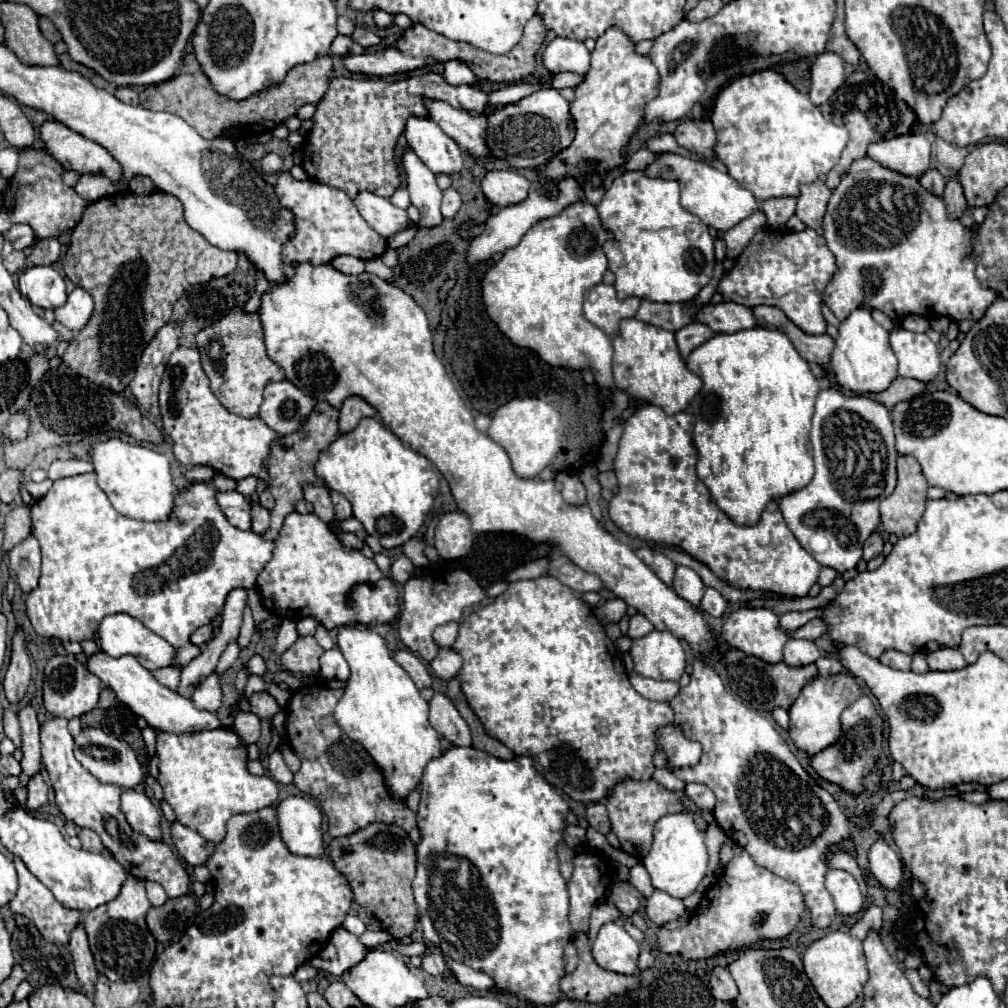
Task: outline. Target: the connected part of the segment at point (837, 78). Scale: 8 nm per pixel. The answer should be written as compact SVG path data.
M832 52L820 54L812 66L810 100L818 106L824 104L842 82L844 82L844 60Z

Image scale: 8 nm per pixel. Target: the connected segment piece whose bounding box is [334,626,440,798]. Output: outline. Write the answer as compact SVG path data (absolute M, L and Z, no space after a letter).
M342 626L338 630L338 640L336 640L338 650L344 654L348 666L350 666L350 678L344 688L344 696L336 704L334 718L338 726L356 742L360 742L370 756L376 760L380 770L386 776L386 784L392 792L394 798L406 798L422 778L422 772L426 764L440 756L440 736L438 732L430 726L428 722L428 702L420 696L416 684L412 678L396 664L392 658L392 652L388 650L388 642L374 630L368 630L364 626Z

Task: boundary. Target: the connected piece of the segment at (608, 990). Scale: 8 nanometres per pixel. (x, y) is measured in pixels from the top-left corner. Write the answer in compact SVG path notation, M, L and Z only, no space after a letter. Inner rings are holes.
M584 932L574 936L574 944L578 948L578 968L572 974L566 974L560 980L562 994L570 1000L582 1002L604 1002L612 994L624 994L628 990L636 990L640 986L640 976L632 974L616 974L600 968L590 954L590 940Z

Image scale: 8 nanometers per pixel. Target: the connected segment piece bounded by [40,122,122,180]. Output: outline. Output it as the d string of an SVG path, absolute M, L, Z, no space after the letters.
M44 122L40 126L40 138L54 160L64 168L84 172L104 172L110 180L120 180L122 166L108 154L106 148L84 138L60 122Z

